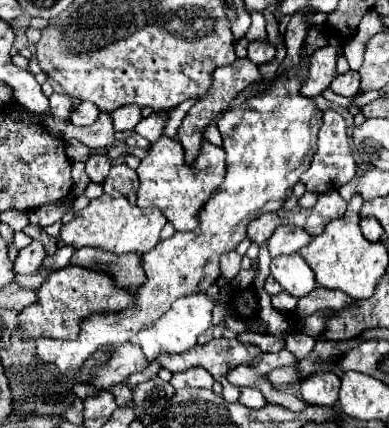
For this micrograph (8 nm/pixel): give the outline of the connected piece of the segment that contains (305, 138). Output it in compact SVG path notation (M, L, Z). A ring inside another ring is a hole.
M302 56L300 64L282 72L268 92L252 96L242 108L230 108L218 118L216 124L224 140L228 170L224 182L200 210L200 226L192 232L176 232L172 238L160 240L154 250L142 256L148 280L138 288L130 310L86 318L76 340L38 338L36 354L42 362L56 364L60 372L76 372L100 346L120 346L132 340L146 324L156 322L168 312L170 304L180 296L208 292L214 286L220 276L220 256L234 250L246 238L246 228L254 218L284 206L318 150L316 138L322 126L322 110L318 110L312 98L302 98L300 94L306 72L308 58Z

